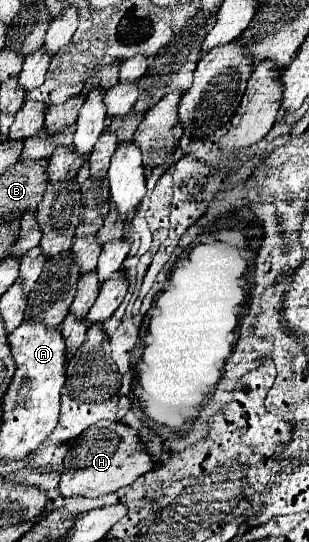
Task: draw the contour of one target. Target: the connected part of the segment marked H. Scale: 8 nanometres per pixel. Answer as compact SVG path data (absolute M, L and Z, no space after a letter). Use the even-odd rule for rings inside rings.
M112 420L106 426L96 424L86 428L78 438L72 440L70 452L64 462L68 468L60 480L60 494L64 498L68 496L98 498L116 492L118 488L132 484L136 478L158 466L158 462L148 454L144 442L140 440L138 430L118 420Z

